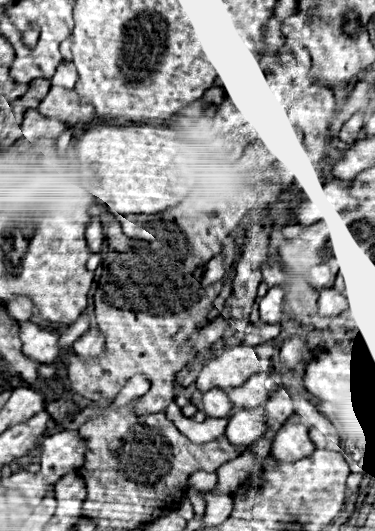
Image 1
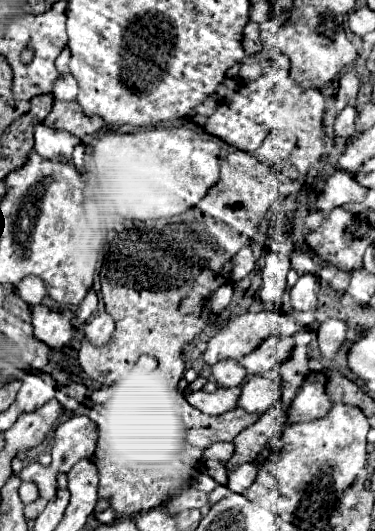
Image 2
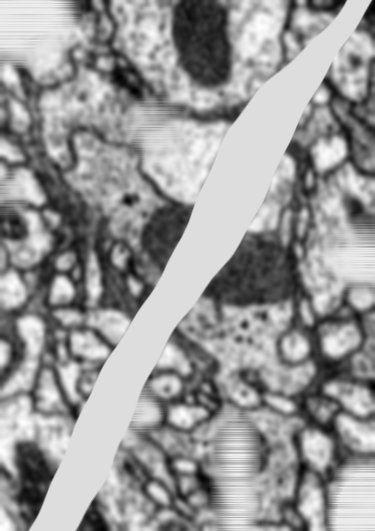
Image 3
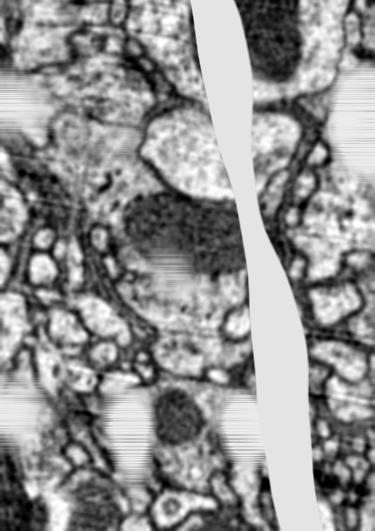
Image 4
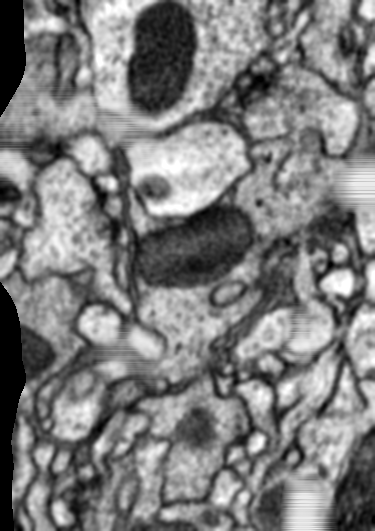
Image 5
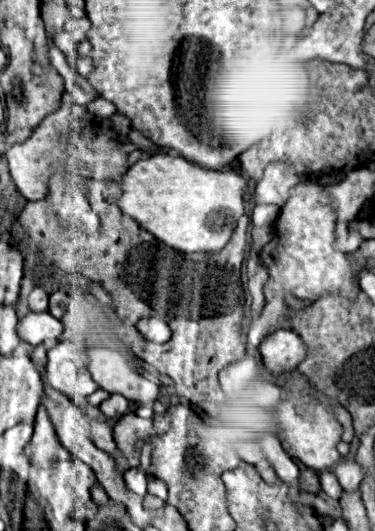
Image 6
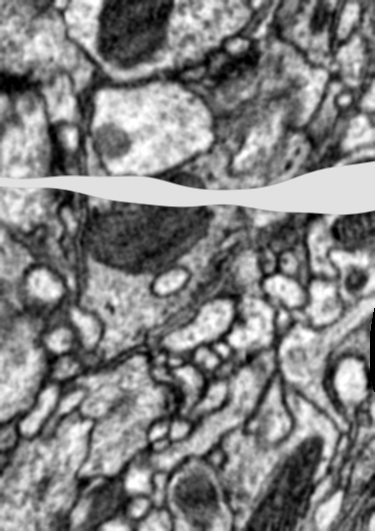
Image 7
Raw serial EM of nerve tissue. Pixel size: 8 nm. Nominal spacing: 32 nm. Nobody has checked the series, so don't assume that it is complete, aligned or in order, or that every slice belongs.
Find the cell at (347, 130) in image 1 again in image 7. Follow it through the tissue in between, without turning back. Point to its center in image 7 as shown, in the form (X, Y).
(355, 55)

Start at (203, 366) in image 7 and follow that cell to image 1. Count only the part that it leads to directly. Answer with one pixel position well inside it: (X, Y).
(215, 403)

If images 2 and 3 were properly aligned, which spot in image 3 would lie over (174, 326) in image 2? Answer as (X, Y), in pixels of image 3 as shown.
(222, 338)

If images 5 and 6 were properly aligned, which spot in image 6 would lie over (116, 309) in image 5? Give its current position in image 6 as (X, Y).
(266, 338)

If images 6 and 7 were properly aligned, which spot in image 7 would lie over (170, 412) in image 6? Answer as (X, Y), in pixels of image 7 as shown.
(149, 361)

